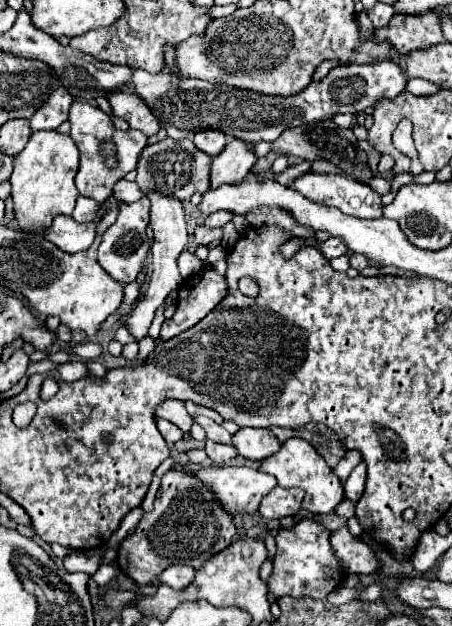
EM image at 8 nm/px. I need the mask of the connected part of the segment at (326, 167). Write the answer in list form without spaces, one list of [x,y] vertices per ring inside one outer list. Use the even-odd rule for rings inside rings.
[[[324,159],[314,161],[314,163],[312,163],[312,167],[310,167],[310,171],[312,171],[312,173],[334,173],[334,175],[344,173],[340,167],[336,167],[336,165],[332,165],[330,161],[324,161]]]

